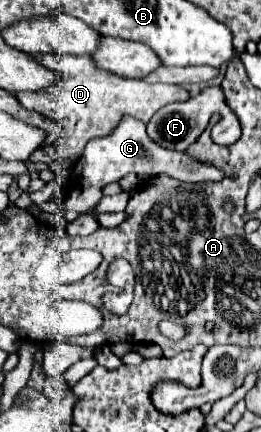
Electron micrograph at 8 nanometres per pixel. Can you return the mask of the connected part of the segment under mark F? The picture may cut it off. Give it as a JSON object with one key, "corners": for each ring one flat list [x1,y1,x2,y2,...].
{"corners":[[213,84,213,86,203,88,199,94,191,96,187,102,175,102,175,104,167,104,167,106,159,108,155,112,155,116,151,118,151,122,147,124,147,134,159,146,163,146,167,150,183,152,207,128,209,118,217,112,223,112,225,108,227,108,227,104,225,104,225,98,223,98,223,88,219,84]]}

